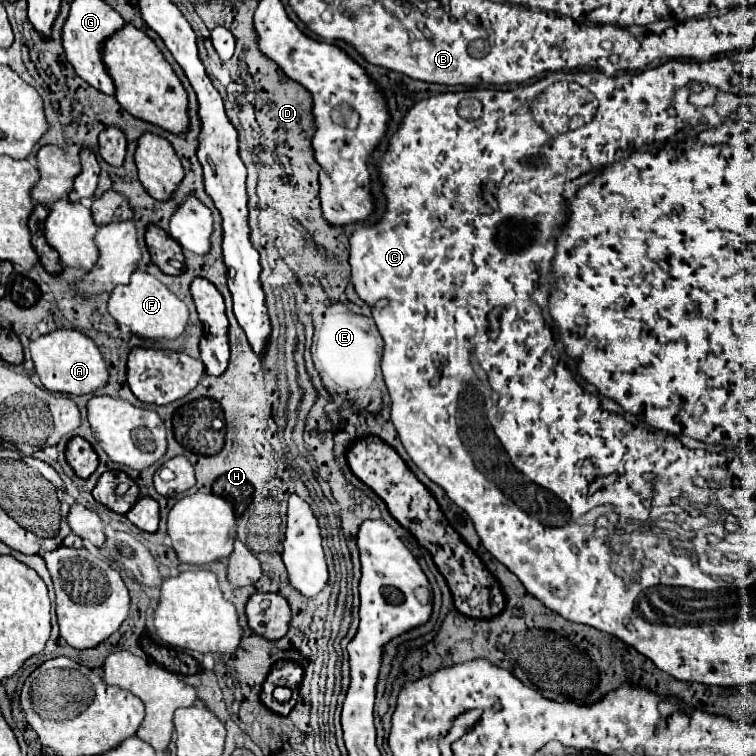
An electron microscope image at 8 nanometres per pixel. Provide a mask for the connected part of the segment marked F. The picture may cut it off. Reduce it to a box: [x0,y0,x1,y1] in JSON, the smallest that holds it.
[108,270,190,340]

